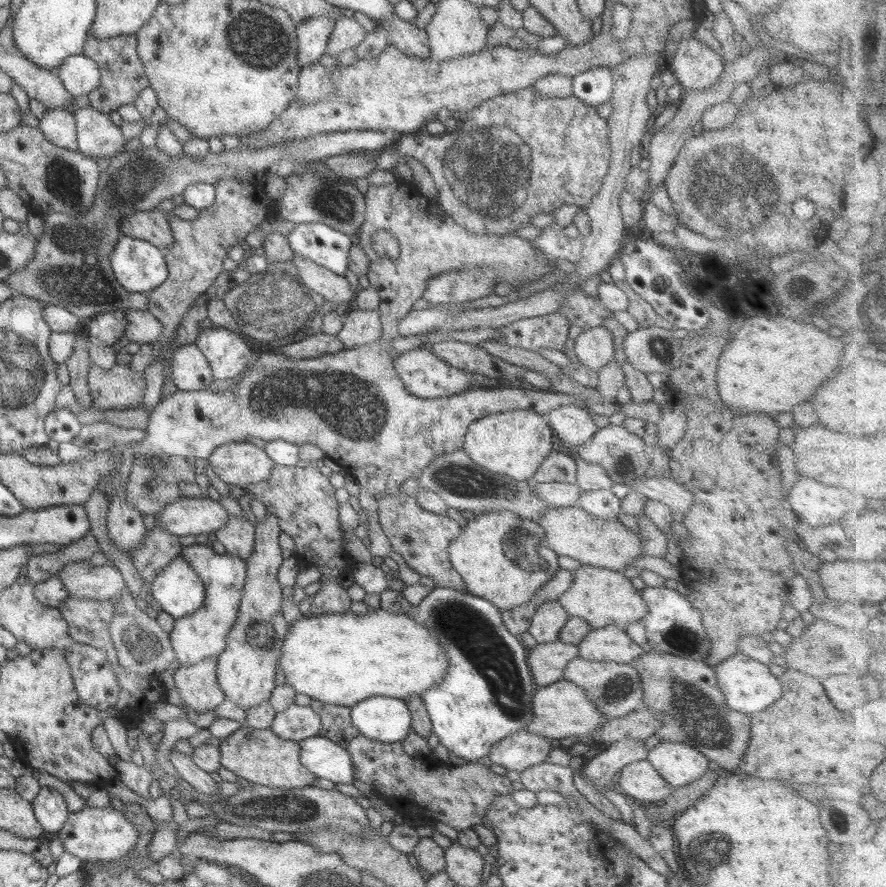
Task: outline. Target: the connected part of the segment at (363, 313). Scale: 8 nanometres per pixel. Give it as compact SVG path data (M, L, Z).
M350 308L344 314L343 327L337 337L346 349L360 350L376 342L383 335L379 310Z

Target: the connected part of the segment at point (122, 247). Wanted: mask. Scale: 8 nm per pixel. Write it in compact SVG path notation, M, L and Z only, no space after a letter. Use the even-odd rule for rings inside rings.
M120 236L109 259L116 280L133 293L148 293L168 276L164 250L143 239Z

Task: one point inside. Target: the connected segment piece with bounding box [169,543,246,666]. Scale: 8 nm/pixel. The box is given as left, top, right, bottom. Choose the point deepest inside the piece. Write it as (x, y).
(196, 637)

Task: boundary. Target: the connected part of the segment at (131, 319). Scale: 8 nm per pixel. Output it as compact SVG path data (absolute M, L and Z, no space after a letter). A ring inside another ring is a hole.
M129 308L124 310L127 318L125 335L139 344L150 344L162 334L163 326L148 310Z

